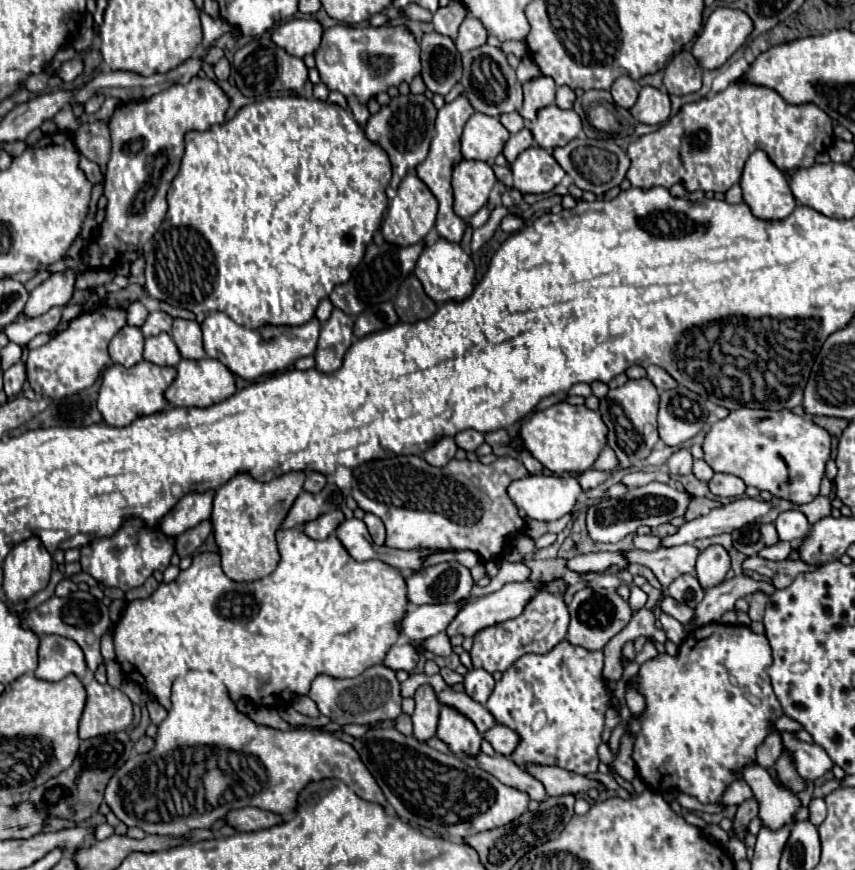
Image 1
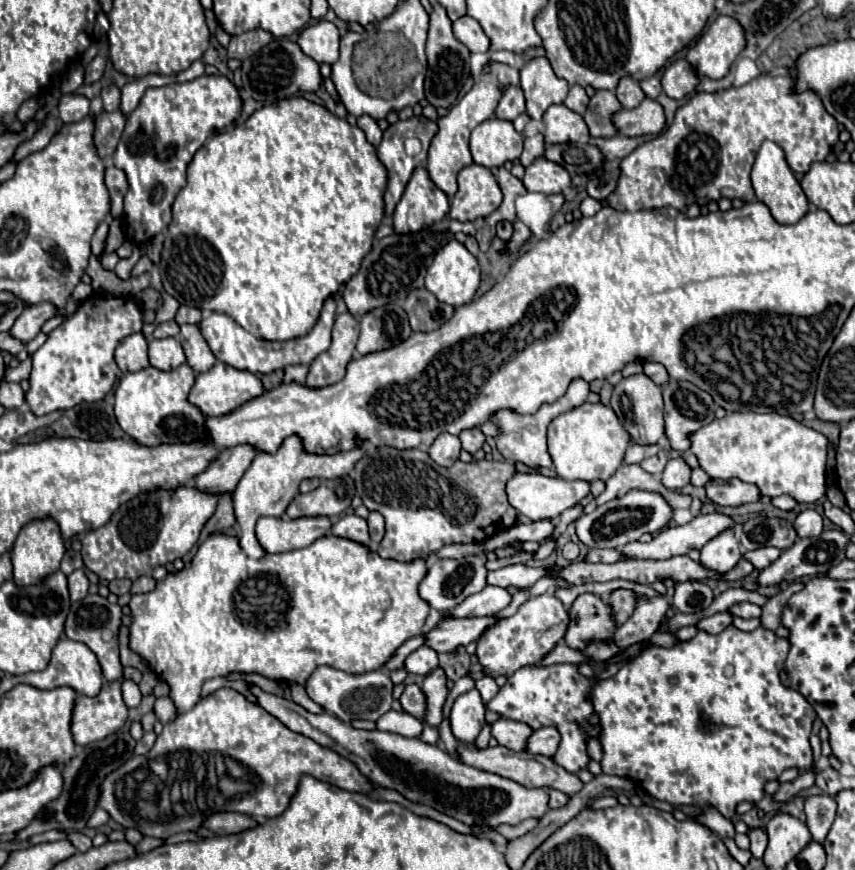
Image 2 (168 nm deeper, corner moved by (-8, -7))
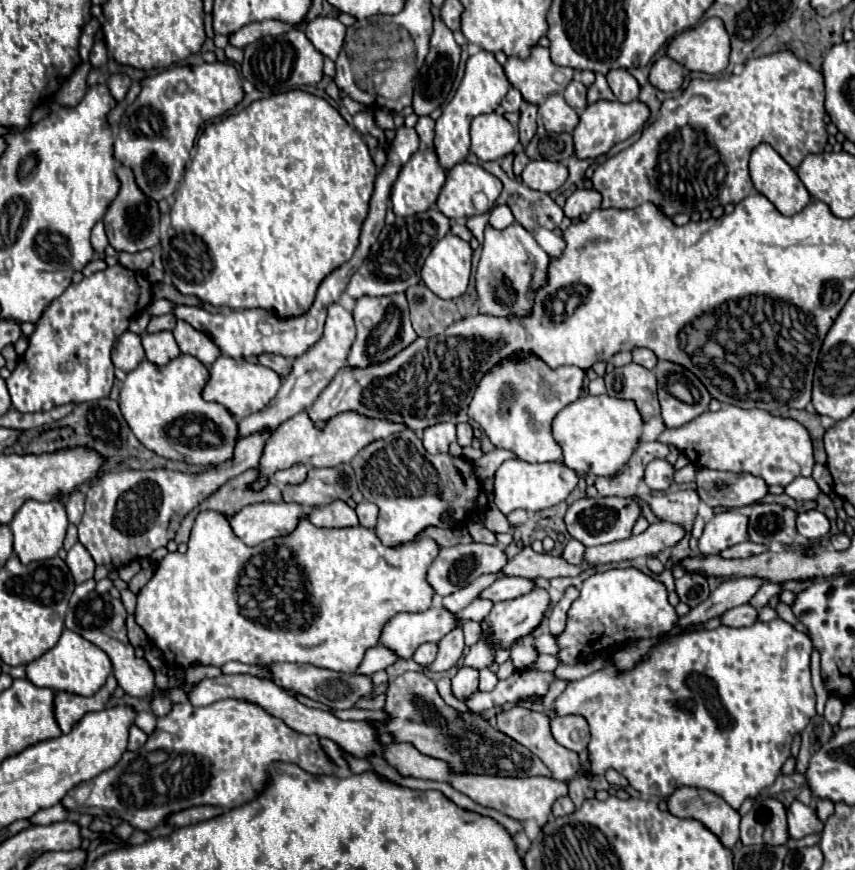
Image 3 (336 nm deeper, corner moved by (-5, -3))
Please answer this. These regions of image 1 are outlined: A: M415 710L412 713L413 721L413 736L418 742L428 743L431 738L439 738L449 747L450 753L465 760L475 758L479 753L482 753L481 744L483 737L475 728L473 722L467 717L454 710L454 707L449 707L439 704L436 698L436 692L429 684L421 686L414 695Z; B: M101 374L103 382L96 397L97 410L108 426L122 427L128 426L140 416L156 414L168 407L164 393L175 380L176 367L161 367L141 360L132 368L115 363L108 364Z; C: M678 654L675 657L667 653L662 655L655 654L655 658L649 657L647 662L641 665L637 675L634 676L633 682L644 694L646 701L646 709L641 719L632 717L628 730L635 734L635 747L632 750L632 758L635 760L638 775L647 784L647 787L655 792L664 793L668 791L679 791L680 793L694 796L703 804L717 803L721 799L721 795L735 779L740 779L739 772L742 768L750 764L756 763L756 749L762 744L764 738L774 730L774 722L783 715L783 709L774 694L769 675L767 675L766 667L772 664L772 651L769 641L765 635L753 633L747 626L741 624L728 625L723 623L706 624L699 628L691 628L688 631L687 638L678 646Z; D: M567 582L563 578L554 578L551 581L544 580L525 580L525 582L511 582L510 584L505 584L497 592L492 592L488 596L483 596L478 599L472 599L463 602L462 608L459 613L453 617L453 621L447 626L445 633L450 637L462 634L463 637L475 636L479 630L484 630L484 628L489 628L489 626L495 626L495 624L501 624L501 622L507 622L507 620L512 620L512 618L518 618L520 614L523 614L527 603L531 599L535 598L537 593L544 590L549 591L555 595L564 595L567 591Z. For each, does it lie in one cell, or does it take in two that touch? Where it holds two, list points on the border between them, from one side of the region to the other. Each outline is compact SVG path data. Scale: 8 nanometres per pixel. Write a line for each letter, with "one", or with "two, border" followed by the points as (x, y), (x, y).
A: two, border (442, 705), (439, 708), (438, 724), (435, 730), (436, 737)
B: one
C: one
D: one

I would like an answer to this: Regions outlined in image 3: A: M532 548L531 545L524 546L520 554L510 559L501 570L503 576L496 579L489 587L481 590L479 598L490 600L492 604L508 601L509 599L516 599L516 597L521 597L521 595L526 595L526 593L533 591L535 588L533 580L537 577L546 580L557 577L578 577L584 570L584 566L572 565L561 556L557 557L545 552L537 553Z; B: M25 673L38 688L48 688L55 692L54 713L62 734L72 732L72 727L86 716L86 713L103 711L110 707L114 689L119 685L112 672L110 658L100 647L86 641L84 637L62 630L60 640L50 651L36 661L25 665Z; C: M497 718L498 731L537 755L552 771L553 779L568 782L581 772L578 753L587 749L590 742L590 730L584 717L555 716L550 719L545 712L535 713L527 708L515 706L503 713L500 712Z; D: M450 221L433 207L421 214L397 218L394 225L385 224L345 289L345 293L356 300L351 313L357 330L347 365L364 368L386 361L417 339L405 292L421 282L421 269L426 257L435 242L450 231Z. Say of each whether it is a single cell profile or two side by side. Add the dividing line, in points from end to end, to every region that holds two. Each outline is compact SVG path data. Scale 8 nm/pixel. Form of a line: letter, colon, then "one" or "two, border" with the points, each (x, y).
A: two, border (503, 576), (523, 576), (532, 580)
B: two, border (111, 674), (102, 686), (89, 696), (75, 694), (66, 690), (55, 692)
C: two, border (551, 719), (548, 723), (551, 735), (566, 748), (573, 750), (577, 754)
D: two, border (404, 293), (396, 292), (384, 296), (364, 295), (356, 300)

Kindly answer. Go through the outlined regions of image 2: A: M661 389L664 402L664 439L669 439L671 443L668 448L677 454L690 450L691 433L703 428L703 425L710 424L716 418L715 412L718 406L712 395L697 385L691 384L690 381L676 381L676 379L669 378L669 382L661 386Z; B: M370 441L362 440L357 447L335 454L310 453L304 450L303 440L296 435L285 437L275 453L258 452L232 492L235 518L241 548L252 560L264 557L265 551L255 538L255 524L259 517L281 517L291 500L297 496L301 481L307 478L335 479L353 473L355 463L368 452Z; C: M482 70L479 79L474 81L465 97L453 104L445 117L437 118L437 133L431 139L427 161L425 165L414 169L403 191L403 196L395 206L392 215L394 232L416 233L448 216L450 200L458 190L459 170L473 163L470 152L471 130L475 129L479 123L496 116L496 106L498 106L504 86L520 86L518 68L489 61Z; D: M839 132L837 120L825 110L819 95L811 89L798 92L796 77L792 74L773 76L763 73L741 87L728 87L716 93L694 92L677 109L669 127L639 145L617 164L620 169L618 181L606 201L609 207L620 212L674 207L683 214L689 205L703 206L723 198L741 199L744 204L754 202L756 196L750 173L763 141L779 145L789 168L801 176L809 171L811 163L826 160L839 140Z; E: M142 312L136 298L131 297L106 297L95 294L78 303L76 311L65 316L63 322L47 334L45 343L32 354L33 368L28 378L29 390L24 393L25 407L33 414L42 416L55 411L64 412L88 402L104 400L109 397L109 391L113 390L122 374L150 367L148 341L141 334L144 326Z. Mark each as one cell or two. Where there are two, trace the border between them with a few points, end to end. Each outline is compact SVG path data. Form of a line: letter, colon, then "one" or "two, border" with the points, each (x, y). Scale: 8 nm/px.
A: one
B: one
C: two, border (425, 165), (430, 178), (450, 199)
D: one
E: two, border (140, 332), (133, 332), (125, 336), (114, 349), (113, 360), (122, 373)

